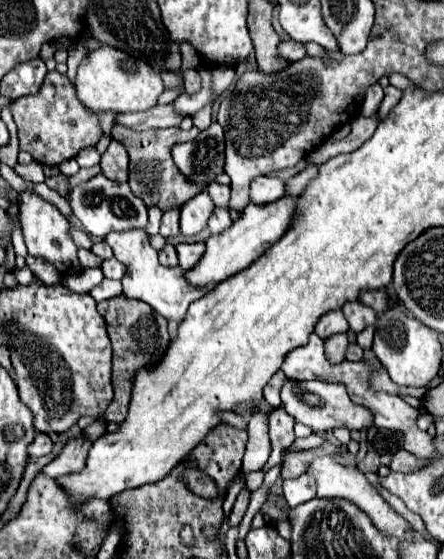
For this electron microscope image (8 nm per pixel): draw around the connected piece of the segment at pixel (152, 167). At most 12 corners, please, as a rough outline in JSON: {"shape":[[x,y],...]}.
{"shape":[[113,125],[129,151],[131,191],[163,211],[197,191],[181,179],[171,147],[197,127],[133,131]]}

